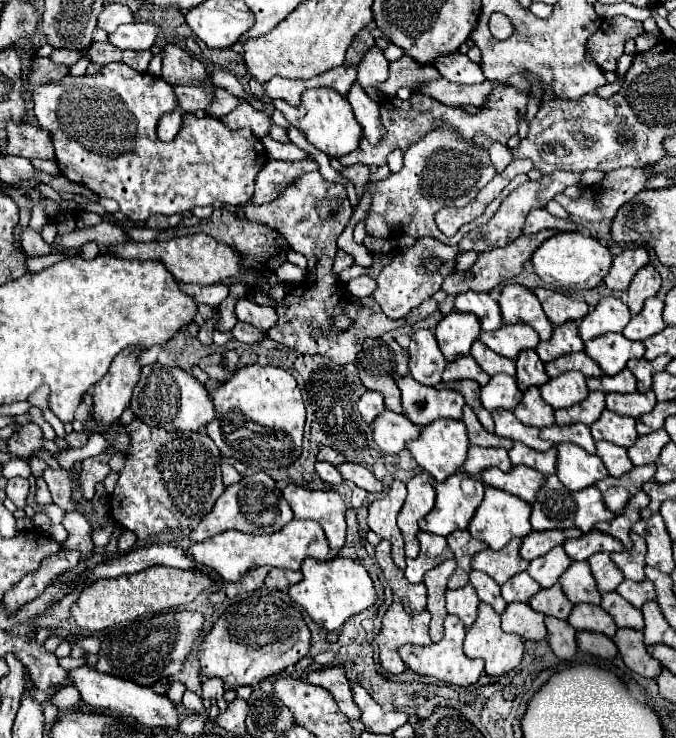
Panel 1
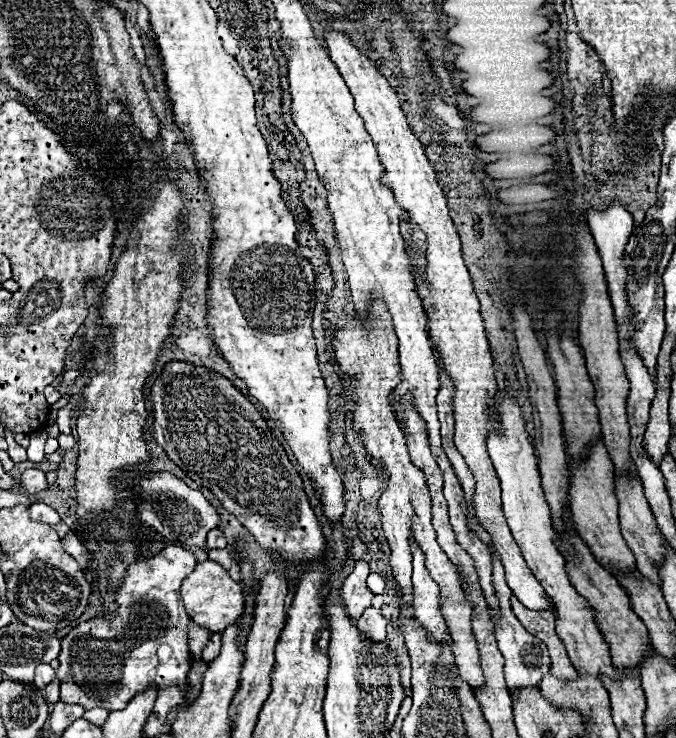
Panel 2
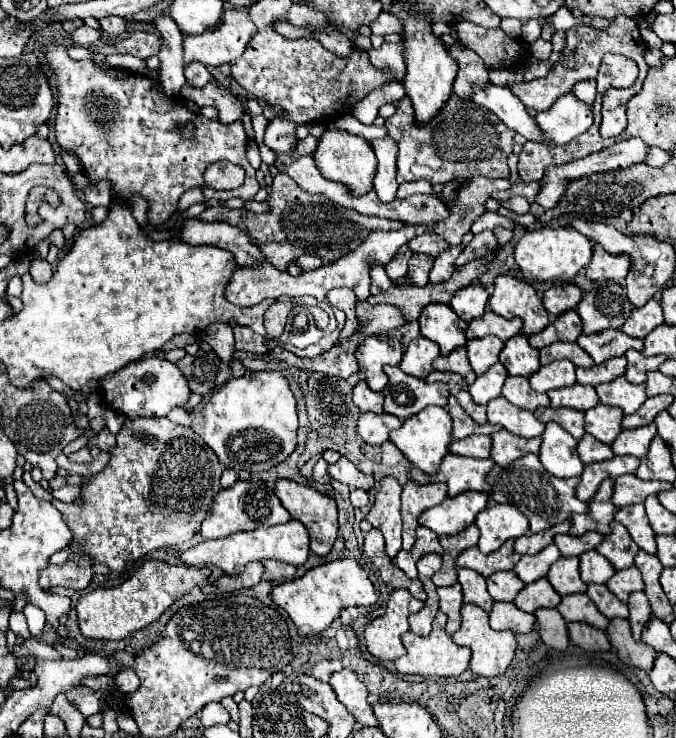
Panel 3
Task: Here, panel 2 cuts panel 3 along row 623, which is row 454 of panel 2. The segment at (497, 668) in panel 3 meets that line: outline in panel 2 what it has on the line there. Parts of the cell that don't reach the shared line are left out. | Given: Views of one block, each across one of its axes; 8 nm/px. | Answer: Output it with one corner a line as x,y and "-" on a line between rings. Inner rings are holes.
330,30
324,34
326,50
332,62
338,66
342,78
346,80
350,92
354,94
356,112
362,116
368,134
372,136
374,144
378,146
380,162
384,166
384,174
380,178
382,184
390,186
394,192
396,202
406,210
408,220
400,224
400,232
406,242
412,238
412,228
418,226
426,234
426,248
420,252
418,248
410,248
410,258
414,260
418,254
424,254
426,258
426,284
420,284
420,298
424,304
430,304
432,308
432,324
430,332
434,338
434,344
442,352
446,370
450,378
454,380
456,394
454,394
454,418
456,418
456,432
454,432
454,444
458,452
466,458
468,468
472,470
476,478
476,492
474,492
474,506
476,506
476,518
478,522
490,532
492,542
502,558
506,580
514,596
530,610
546,610
548,600
546,592
540,586
540,582
534,578
532,570
526,566
518,544
514,542
500,502
500,482
494,472
492,460
486,452
486,434
490,432
488,416
484,412
484,406
490,400
490,394
494,388
494,362
490,356
482,316
480,316
480,304
472,290
472,282
468,276
468,270
462,260
460,252
460,238
456,234
456,226
452,218
448,216
446,198
444,192
436,180
434,168
428,162
424,148
420,140
412,134
408,128
406,116
402,112
400,100
388,80
378,72
378,66
374,60
364,56
358,46
352,42
352,38
346,32

